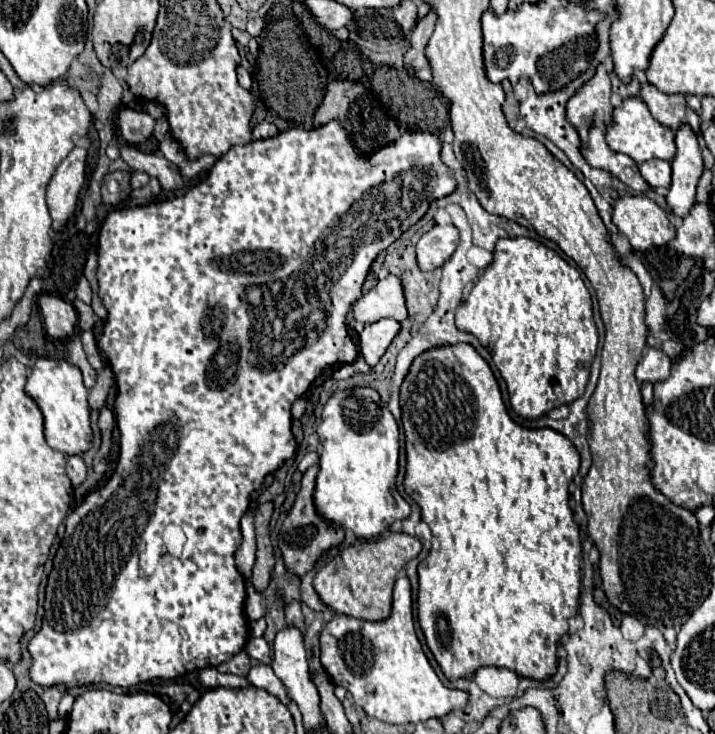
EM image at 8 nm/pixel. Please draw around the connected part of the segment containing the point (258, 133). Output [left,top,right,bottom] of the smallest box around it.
[252,121,278,139]

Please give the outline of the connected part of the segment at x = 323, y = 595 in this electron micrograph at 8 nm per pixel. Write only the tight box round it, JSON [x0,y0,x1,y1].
[312,533,422,621]

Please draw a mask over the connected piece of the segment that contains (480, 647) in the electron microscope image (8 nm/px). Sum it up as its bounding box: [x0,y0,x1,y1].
[400,343,582,681]

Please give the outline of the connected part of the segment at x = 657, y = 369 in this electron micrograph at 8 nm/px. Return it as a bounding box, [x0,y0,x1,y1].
[636,347,672,383]

